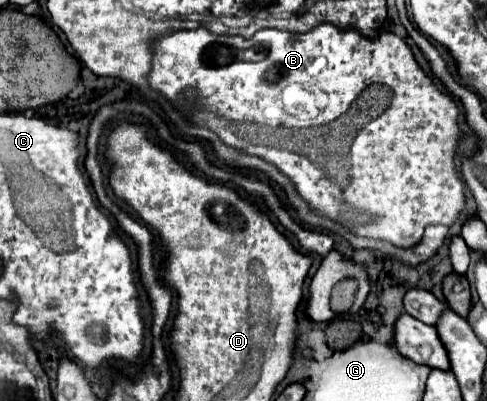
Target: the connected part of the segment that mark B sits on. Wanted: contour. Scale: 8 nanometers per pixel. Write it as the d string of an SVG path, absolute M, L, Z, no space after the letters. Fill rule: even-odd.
M323 23L323 25L319 25L319 27L315 27L313 31L309 31L309 33L303 33L303 35L299 35L299 33L287 33L287 31L277 31L277 29L261 29L261 31L257 31L251 39L243 39L243 37L223 37L223 35L213 35L213 33L209 33L205 27L199 27L199 29L195 29L195 31L177 31L177 33L171 33L171 35L165 35L165 37L159 37L155 43L153 43L153 49L155 49L155 57L153 57L153 69L151 69L151 75L149 75L149 83L151 83L151 87L153 89L157 89L157 91L161 91L177 109L185 109L185 111L189 111L189 109L195 109L195 113L193 113L193 121L197 123L197 125L207 125L209 129L213 129L219 137L221 137L221 141L223 143L227 143L227 145L231 145L231 147L235 147L235 149L243 149L245 153L249 153L249 155L259 155L259 157L263 157L263 159L267 159L269 163L273 163L273 165L277 165L277 169L281 169L293 183L295 183L295 187L297 187L297 191L299 191L299 195L315 209L315 211L319 211L321 215L327 215L327 217L331 217L331 219L335 219L335 221L341 221L341 223L349 223L349 225L353 225L351 229L357 233L357 235L363 235L363 237L373 237L373 239L385 239L385 241L389 241L389 243L393 243L393 245L397 245L397 247L411 247L411 245L415 245L415 243L419 243L421 241L421 235L423 235L423 231L425 231L425 227L427 225L437 225L437 223L441 223L441 225L451 225L455 219L457 219L457 215L461 213L461 209L465 207L465 201L457 201L457 193L463 193L463 181L461 181L461 177L459 177L459 173L455 171L455 163L453 163L453 155L455 155L455 147L457 147L457 143L459 143L459 127L457 127L457 115L459 115L459 111L457 111L457 107L455 107L455 103L453 103L453 99L447 95L447 93L441 93L437 87L435 87L435 83L433 83L433 79L417 65L417 61L413 59L413 53L409 51L409 47L405 45L405 41L401 41L397 35L393 35L393 33L387 33L387 31L383 31L381 35L379 35L379 39L375 39L375 41L369 41L369 39L365 39L365 37L361 37L357 31L339 31L337 27L333 27L333 25L329 25L329 23ZM345 117L377 117L377 119L373 119L373 121L369 121L363 129L359 129L359 131L355 131L355 125L353 125L353 129L349 131L349 123L345 123L343 119ZM349 133L357 133L353 139L349 139Z

